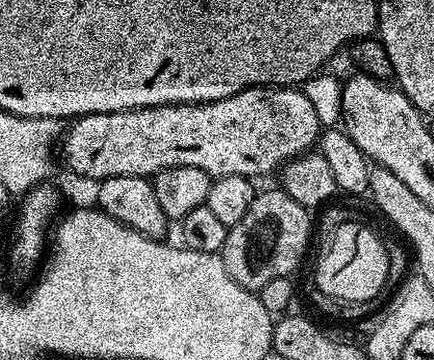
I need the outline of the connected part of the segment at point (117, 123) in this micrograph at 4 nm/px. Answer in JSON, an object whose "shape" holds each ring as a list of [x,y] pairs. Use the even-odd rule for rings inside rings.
{"shape":[[[248,86],[244,90],[239,90],[234,96],[226,96],[222,100],[213,102],[191,102],[190,104],[170,104],[169,106],[151,106],[150,108],[138,108],[137,110],[123,110],[113,114],[84,114],[71,123],[72,126],[63,131],[62,147],[64,146],[64,162],[80,178],[93,178],[93,183],[99,184],[106,178],[114,176],[138,176],[139,178],[148,178],[157,174],[162,168],[202,168],[202,172],[209,174],[213,180],[222,176],[242,176],[249,180],[257,180],[263,174],[275,175],[284,163],[289,162],[291,158],[298,158],[301,154],[309,153],[317,145],[318,139],[322,133],[322,127],[318,116],[310,108],[308,98],[303,89],[295,86]]]}

